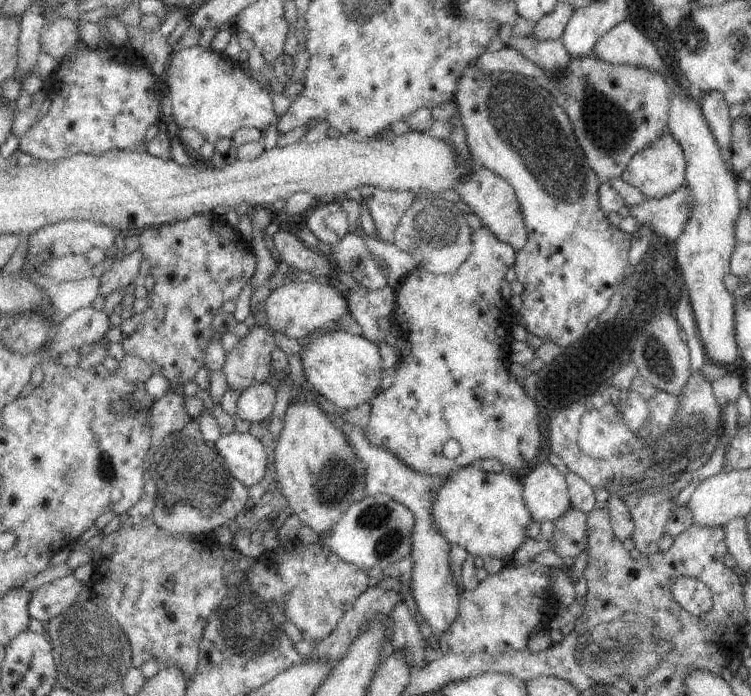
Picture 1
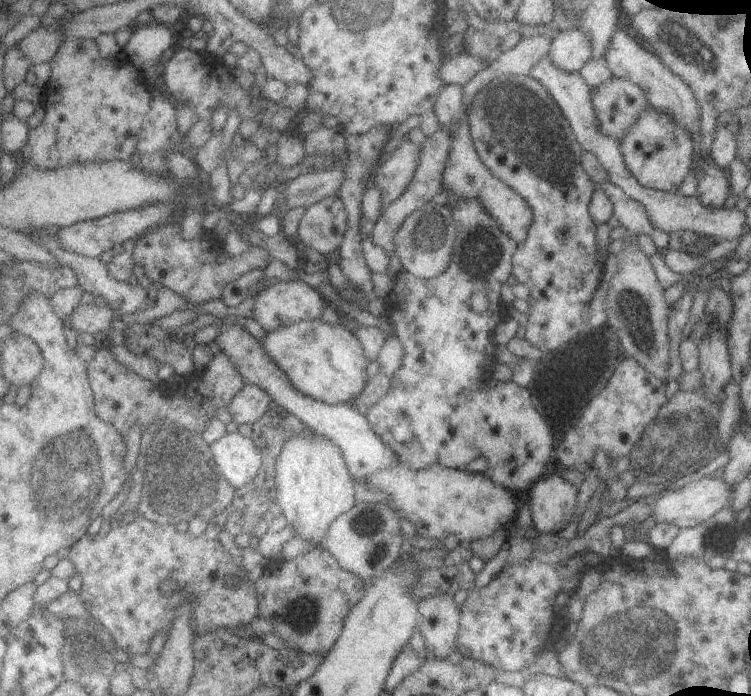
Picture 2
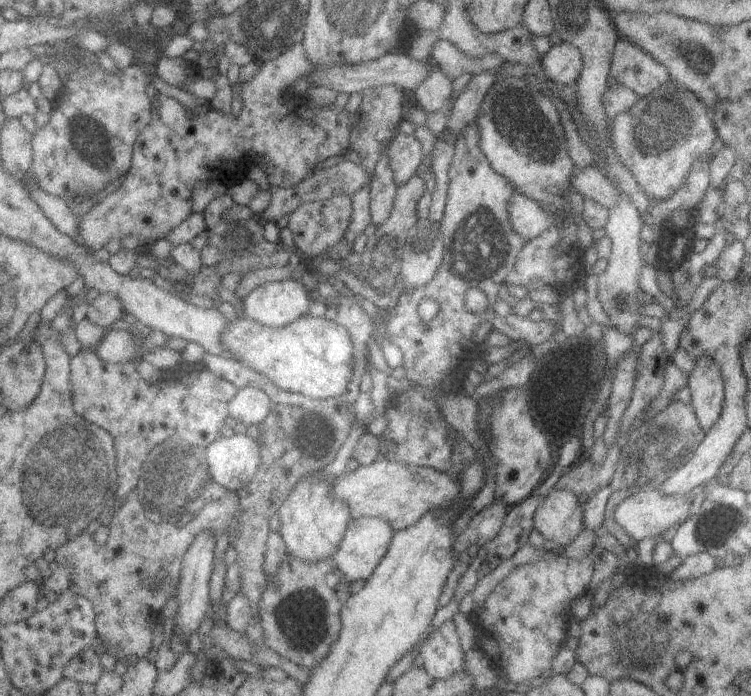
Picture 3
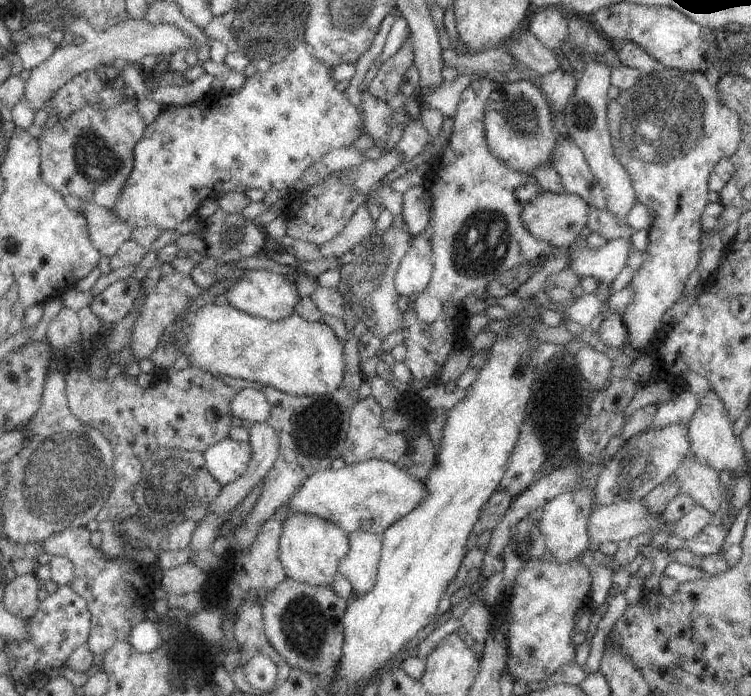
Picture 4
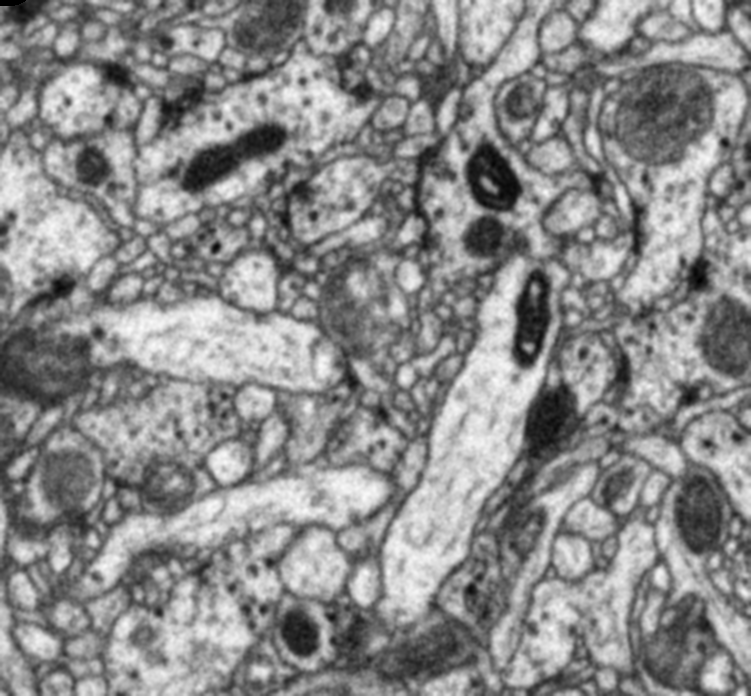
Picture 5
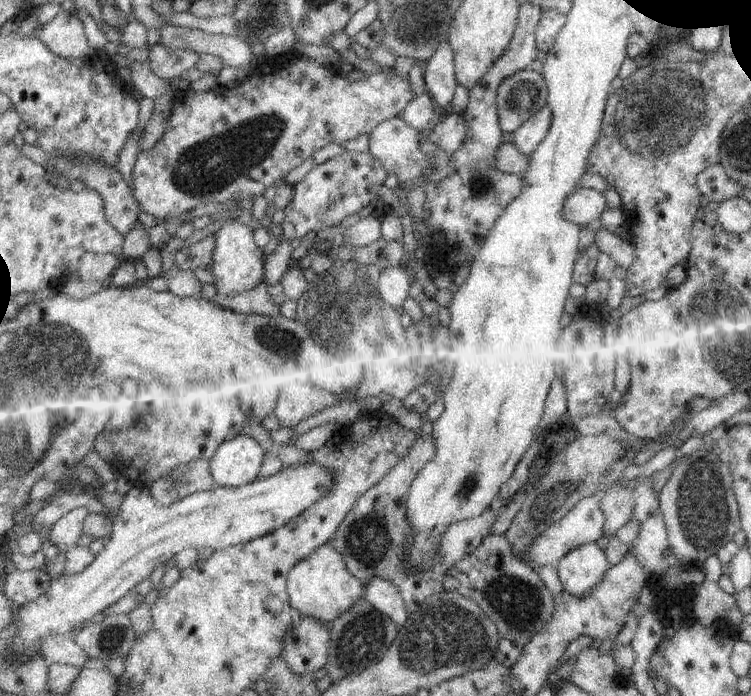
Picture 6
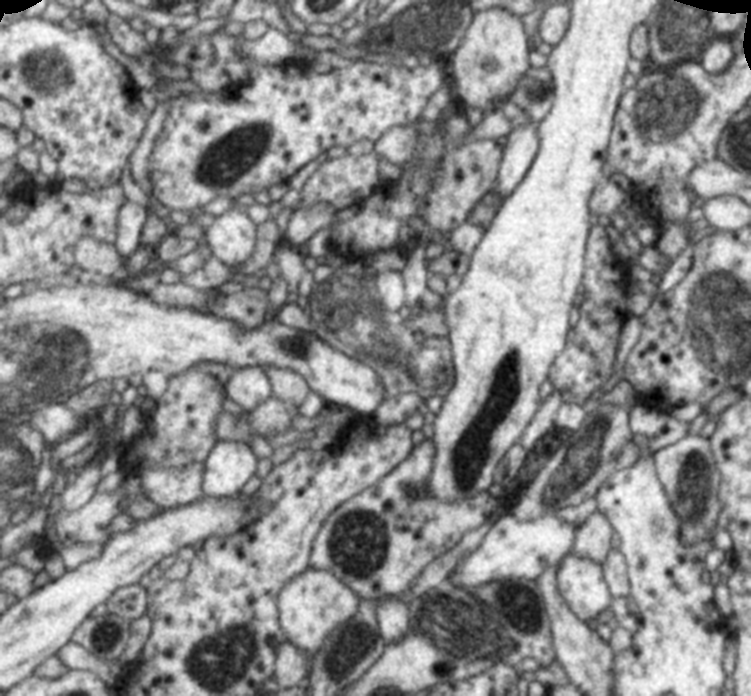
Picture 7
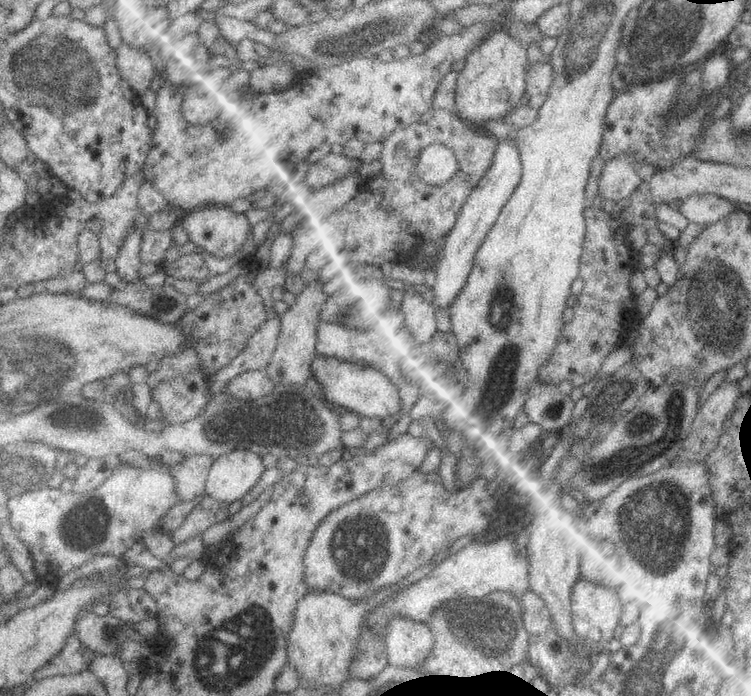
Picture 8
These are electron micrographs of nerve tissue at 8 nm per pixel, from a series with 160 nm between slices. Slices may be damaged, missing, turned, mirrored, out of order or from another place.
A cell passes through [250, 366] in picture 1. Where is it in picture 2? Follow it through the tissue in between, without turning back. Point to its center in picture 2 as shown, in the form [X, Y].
[125, 400]

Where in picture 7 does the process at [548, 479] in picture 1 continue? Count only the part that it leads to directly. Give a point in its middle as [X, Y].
[581, 582]

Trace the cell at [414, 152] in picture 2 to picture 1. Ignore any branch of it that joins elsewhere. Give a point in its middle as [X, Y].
[388, 207]

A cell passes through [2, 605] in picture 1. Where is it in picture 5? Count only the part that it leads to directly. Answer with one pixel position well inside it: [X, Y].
[24, 596]

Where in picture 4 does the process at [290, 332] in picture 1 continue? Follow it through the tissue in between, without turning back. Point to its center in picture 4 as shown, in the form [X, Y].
[271, 296]

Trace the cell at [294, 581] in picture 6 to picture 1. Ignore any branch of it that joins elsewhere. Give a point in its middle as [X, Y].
[320, 473]

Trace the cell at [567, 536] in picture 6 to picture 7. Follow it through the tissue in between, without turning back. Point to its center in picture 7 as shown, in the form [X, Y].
[511, 549]

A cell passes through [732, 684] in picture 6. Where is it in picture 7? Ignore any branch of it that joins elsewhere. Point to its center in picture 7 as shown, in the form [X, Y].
[675, 652]

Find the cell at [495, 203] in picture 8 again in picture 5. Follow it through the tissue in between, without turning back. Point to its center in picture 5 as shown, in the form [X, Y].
[555, 99]

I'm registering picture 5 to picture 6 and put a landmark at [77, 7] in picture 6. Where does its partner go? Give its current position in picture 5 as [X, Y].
[84, 6]

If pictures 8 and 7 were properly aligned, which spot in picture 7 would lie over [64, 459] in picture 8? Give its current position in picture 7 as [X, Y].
[61, 455]

